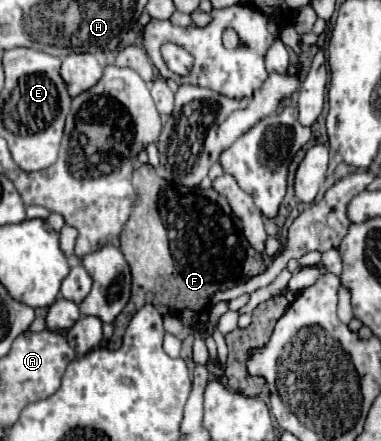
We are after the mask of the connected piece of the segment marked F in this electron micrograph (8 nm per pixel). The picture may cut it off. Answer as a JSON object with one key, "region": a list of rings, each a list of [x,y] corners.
{"region":[[[150,165],[138,167],[132,175],[132,183],[138,193],[138,203],[134,205],[134,213],[130,213],[130,219],[120,237],[120,251],[124,253],[132,273],[132,293],[128,305],[114,321],[114,335],[108,341],[110,351],[122,345],[126,325],[132,319],[132,315],[140,309],[140,303],[152,303],[162,315],[178,315],[184,309],[192,309],[194,313],[206,311],[216,291],[246,283],[248,279],[252,279],[254,275],[266,269],[262,255],[246,241],[240,223],[232,219],[232,209],[226,197],[222,197],[214,189],[200,189],[200,187],[188,189],[182,185],[170,185],[168,181],[160,179]]]}

